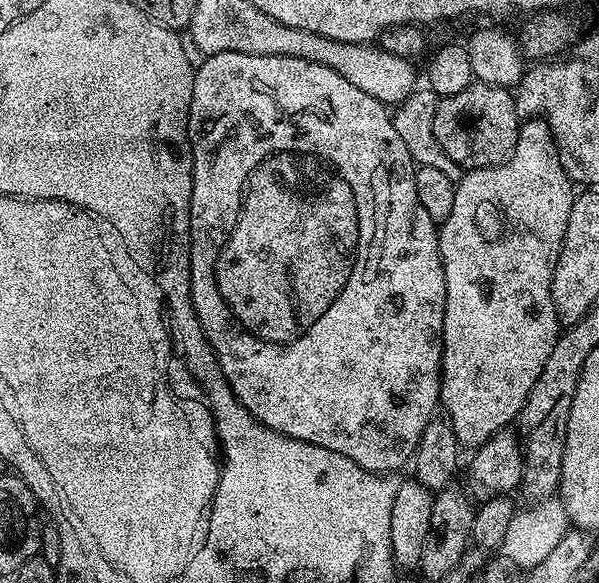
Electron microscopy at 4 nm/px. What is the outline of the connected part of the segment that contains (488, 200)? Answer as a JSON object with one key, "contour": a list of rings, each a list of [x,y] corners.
{"contour":[[[544,118],[525,120],[518,128],[518,140],[512,153],[495,167],[475,167],[467,170],[456,184],[454,192],[456,201],[452,201],[452,213],[438,227],[438,252],[442,258],[444,269],[444,285],[446,286],[446,304],[444,305],[444,329],[442,330],[442,390],[440,403],[446,412],[445,418],[450,428],[456,433],[459,444],[463,448],[477,449],[484,445],[496,432],[511,426],[522,413],[528,393],[532,385],[536,385],[536,377],[544,369],[544,361],[552,354],[552,345],[556,345],[560,334],[558,310],[552,301],[552,277],[556,273],[556,261],[560,257],[560,249],[564,245],[564,233],[568,229],[568,213],[572,213],[572,205],[576,198],[576,190],[570,184],[571,172],[560,163],[561,155],[557,152],[556,141],[552,129]]]}

